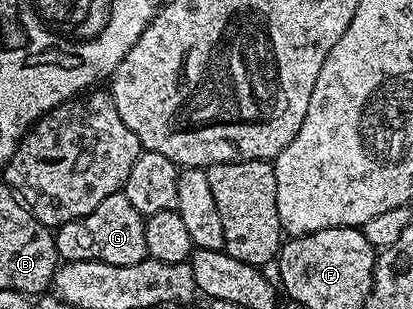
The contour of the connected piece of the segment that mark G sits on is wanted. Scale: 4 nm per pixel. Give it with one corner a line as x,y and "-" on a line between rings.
125,192
113,193
96,207
87,217
72,219
68,223
57,226
54,242
58,248
58,256
63,262
99,261
113,265
127,265
147,260
144,243
144,227
146,218
132,203
128,203

